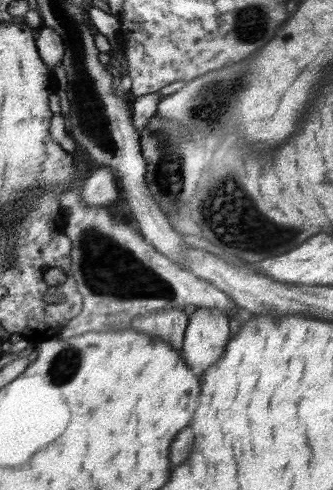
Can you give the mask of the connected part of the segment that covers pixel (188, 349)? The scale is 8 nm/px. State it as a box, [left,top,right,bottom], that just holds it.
[182,306,229,379]

